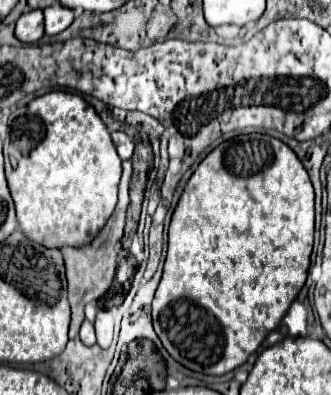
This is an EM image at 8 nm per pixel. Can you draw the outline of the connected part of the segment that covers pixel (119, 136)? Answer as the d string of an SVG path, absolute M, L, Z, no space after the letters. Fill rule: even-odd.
M113 132L113 144L117 148L117 154L121 156L121 160L129 160L133 154L133 140L125 134L125 132Z

